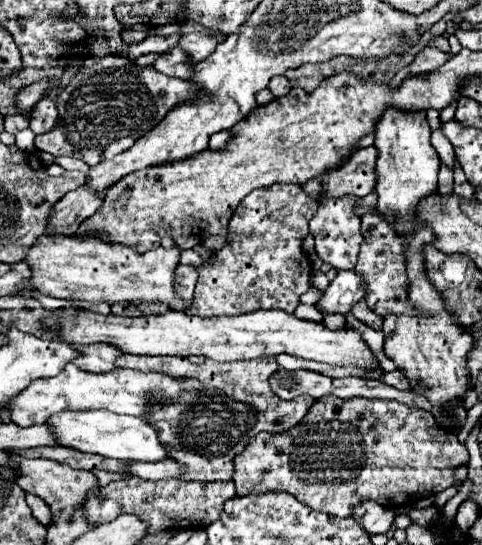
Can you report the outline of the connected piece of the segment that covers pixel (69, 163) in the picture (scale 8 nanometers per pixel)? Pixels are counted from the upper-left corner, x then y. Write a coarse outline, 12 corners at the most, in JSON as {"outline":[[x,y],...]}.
{"outline":[[60,157],[56,163],[66,171],[82,171],[88,175],[90,167],[74,157]]}

